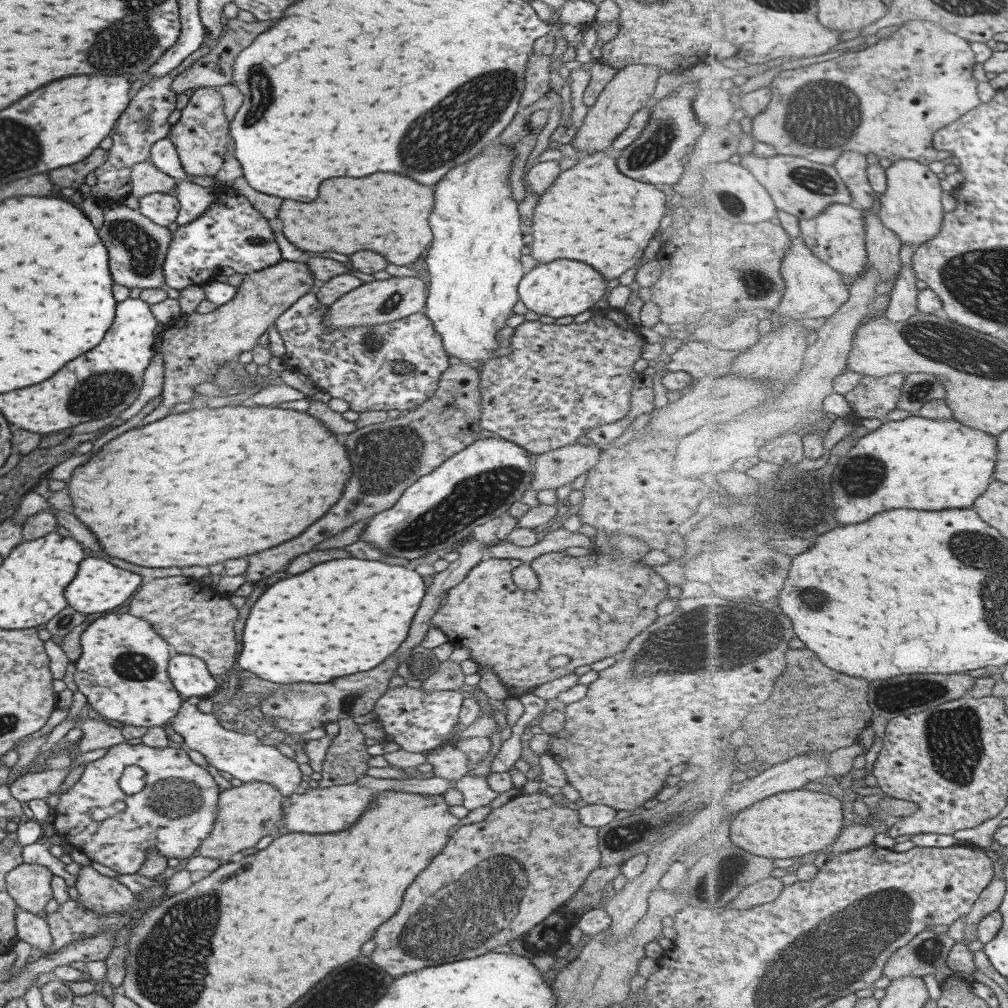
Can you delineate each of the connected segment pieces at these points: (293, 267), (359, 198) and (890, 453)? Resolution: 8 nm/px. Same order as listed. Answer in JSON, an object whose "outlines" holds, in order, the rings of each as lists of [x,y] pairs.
{"outlines":[[[[281,260],[273,267],[263,268],[242,276],[241,283],[237,286],[233,298],[225,304],[217,306],[211,312],[205,314],[182,313],[164,323],[163,330],[154,340],[155,353],[161,354],[163,362],[162,403],[167,404],[167,408],[171,408],[177,402],[192,401],[191,398],[196,395],[193,388],[197,384],[211,380],[213,374],[219,370],[219,366],[236,360],[241,352],[250,351],[253,346],[257,345],[258,339],[277,320],[279,314],[283,314],[295,300],[311,292],[312,284],[313,278],[309,275],[303,260],[296,262]]],[[[379,172],[379,174],[375,174],[375,176],[365,176],[365,178],[359,178],[359,180],[355,180],[355,178],[331,178],[331,180],[325,180],[325,182],[321,184],[317,200],[313,200],[313,202],[309,202],[309,204],[285,200],[280,208],[281,212],[277,214],[276,218],[281,220],[281,226],[283,226],[283,228],[291,228],[291,230],[281,230],[281,234],[283,234],[291,244],[295,244],[299,250],[303,250],[303,252],[353,254],[353,252],[357,252],[357,250],[371,250],[371,252],[381,254],[387,262],[391,262],[391,264],[395,264],[395,266],[407,267],[408,264],[414,263],[413,260],[416,262],[422,259],[417,258],[417,256],[419,256],[419,254],[423,252],[423,248],[429,246],[429,242],[431,242],[431,232],[429,232],[429,226],[427,226],[427,216],[429,216],[431,210],[433,210],[433,190],[427,188],[427,186],[421,186],[421,184],[417,184],[417,182],[413,182],[413,180],[405,178],[405,176],[399,176],[399,174],[383,174],[383,172]]],[[[910,416],[900,421],[889,421],[883,423],[878,429],[863,435],[855,446],[843,457],[843,460],[839,460],[837,470],[833,474],[833,486],[831,486],[831,492],[833,492],[833,500],[835,500],[835,506],[839,506],[835,510],[835,516],[841,524],[861,524],[861,522],[867,522],[871,520],[875,514],[881,514],[885,510],[895,510],[895,508],[913,508],[913,510],[947,510],[947,508],[972,508],[975,504],[975,500],[987,490],[987,486],[991,484],[991,480],[994,478],[995,465],[999,460],[999,454],[997,454],[997,437],[983,432],[983,430],[977,430],[959,422],[955,418],[951,420],[933,420],[931,418],[923,418],[921,416]]]]}

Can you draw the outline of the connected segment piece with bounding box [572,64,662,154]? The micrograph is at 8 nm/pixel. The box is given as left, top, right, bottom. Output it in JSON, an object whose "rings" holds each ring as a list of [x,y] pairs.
{"rings":[[[631,64],[616,71],[599,93],[596,101],[586,110],[583,123],[573,137],[573,148],[581,152],[607,151],[615,136],[629,126],[631,116],[651,98],[657,77],[662,71],[655,65]]]}

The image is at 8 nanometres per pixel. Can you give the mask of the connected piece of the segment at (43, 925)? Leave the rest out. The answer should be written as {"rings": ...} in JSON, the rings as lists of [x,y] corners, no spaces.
{"rings":[[[21,908],[15,910],[15,934],[17,940],[35,946],[43,954],[51,948],[51,935],[46,919]]]}

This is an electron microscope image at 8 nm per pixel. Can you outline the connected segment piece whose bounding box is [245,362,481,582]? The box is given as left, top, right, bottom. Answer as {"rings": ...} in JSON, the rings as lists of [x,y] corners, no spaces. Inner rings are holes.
{"rings":[[[459,362],[449,365],[439,376],[437,388],[431,398],[422,402],[413,410],[402,412],[399,417],[369,424],[351,431],[345,436],[343,444],[347,450],[349,438],[349,464],[351,476],[345,484],[341,498],[325,512],[317,522],[313,522],[297,538],[287,540],[275,548],[257,552],[247,558],[249,568],[245,572],[247,580],[261,580],[279,570],[279,564],[285,564],[309,552],[317,542],[327,540],[329,536],[349,528],[358,520],[369,519],[374,514],[387,510],[395,504],[401,492],[421,476],[431,473],[447,457],[463,450],[471,442],[479,440],[479,373],[475,366]]]}

